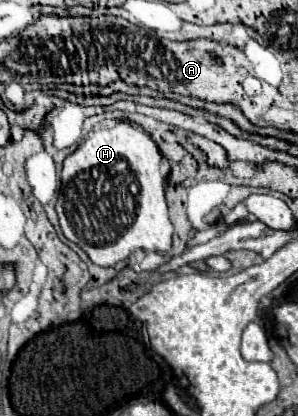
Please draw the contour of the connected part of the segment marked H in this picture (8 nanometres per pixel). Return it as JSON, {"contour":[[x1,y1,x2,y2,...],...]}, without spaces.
{"contour":[[130,122,88,134,62,168,56,214,62,234,78,244,98,266,114,266,138,250,168,252,172,222,164,198,162,154,154,140]]}

